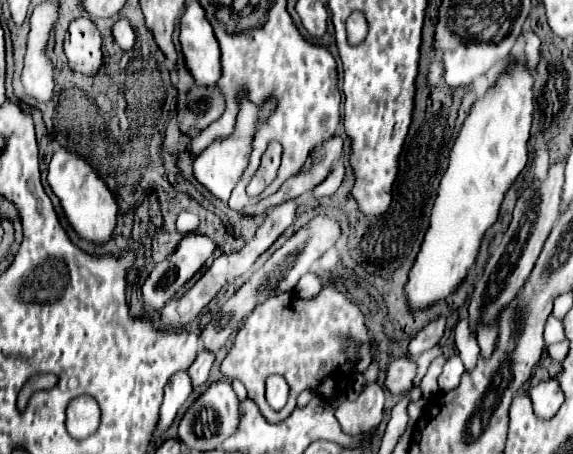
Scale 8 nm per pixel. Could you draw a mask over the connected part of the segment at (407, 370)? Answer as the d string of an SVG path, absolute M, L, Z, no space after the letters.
M409 357L397 359L389 365L385 385L391 393L407 393L413 387L413 379L417 373L417 363Z

